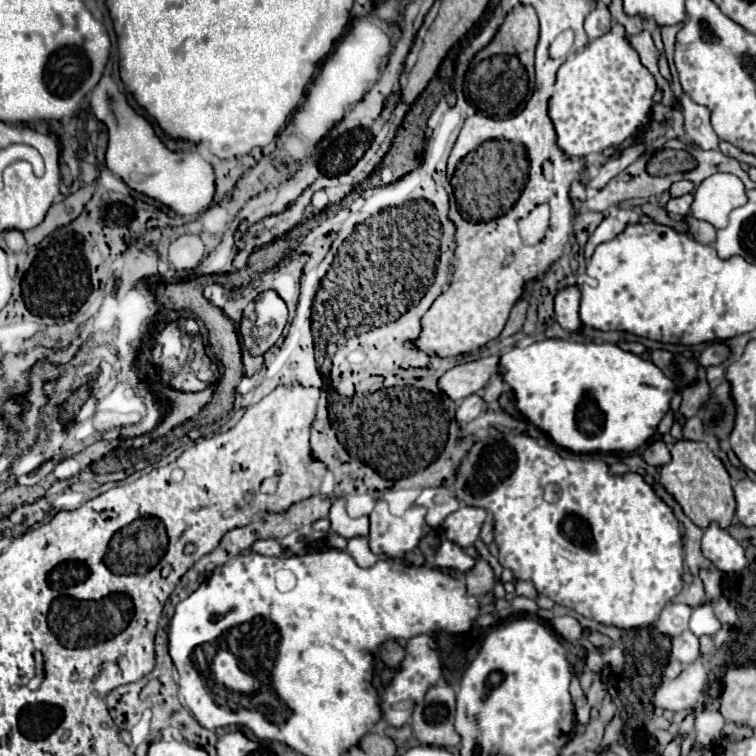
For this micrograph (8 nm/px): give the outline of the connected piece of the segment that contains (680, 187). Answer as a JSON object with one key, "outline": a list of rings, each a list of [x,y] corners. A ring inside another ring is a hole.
{"outline":[[[680,180],[680,182],[674,182],[670,186],[670,196],[684,196],[688,192],[694,190],[694,184],[690,180]]]}

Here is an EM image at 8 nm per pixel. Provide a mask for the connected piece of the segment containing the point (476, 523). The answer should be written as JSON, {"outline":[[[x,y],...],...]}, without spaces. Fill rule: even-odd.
{"outline":[[[462,506],[444,520],[442,530],[448,536],[448,540],[460,544],[460,548],[468,548],[476,542],[486,516],[488,512],[484,508]]]}

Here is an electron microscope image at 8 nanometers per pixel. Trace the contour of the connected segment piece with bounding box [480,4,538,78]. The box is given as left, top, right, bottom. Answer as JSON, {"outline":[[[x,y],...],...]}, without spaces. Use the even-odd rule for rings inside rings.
{"outline":[[[516,4],[500,30],[496,32],[494,40],[480,50],[480,60],[508,52],[520,58],[524,68],[528,70],[530,78],[534,78],[534,50],[538,44],[538,16],[532,6]]]}

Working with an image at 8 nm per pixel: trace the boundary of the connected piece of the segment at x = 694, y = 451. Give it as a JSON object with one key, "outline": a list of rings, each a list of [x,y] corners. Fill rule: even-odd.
{"outline":[[[678,440],[672,450],[672,460],[660,470],[660,484],[676,498],[684,514],[700,528],[708,528],[710,522],[718,522],[720,528],[728,528],[736,514],[736,500],[732,492],[732,478],[722,460],[708,448],[706,442]]]}

